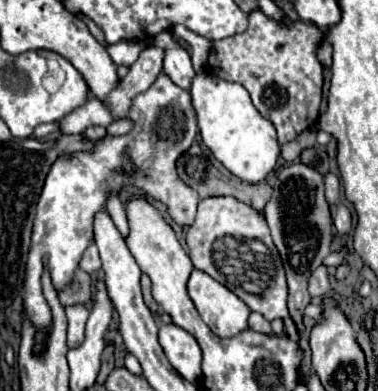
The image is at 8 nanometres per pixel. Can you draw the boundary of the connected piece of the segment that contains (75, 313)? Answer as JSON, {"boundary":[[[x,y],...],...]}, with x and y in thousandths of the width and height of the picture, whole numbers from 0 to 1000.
{"boundary":[[[193,777],[188,788],[172,788],[177,818],[183,818],[183,849],[177,849],[177,885],[198,890],[225,864],[225,824],[235,808],[235,793],[220,788],[220,777]]]}

